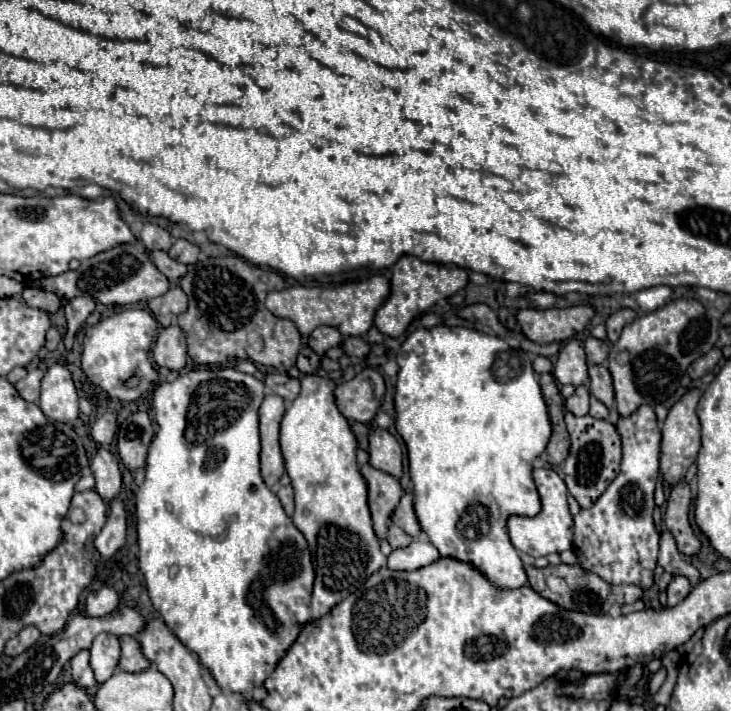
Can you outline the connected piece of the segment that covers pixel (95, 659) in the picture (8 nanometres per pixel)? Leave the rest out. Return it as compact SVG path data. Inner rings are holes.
M102 633L94 639L90 647L90 665L98 683L104 683L112 677L120 659L120 643L116 635Z

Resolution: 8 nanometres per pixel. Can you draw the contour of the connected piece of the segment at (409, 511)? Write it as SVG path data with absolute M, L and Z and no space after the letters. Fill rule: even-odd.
M406 493L400 501L400 505L396 507L394 515L392 515L392 523L396 523L398 527L402 527L410 537L418 537L420 535L420 523L416 519L414 513L414 499L410 493Z

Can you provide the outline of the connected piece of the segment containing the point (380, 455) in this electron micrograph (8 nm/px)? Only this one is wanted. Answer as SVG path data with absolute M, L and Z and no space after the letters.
M374 429L370 433L370 465L390 473L392 477L402 477L402 449L396 437L392 437L384 429Z

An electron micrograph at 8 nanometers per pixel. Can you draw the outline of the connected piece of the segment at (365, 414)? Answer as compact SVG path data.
M366 367L354 379L340 383L334 395L346 419L358 423L372 423L382 407L384 389L386 387L382 375L376 369Z

